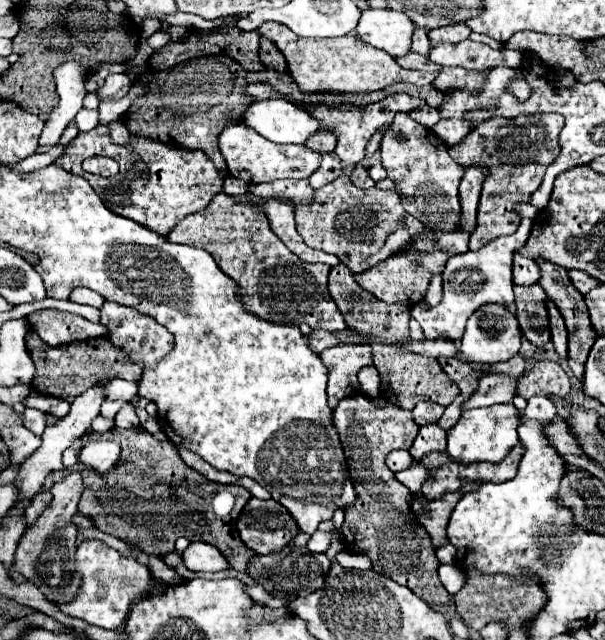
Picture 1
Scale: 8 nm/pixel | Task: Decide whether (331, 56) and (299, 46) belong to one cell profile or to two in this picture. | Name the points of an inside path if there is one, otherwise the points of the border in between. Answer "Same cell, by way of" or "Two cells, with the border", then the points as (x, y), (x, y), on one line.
Same cell, by way of (315, 50)

